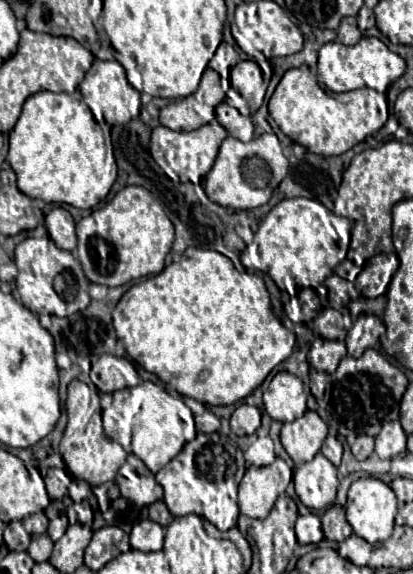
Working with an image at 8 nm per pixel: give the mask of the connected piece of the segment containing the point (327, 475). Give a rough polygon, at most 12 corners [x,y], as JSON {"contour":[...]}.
{"contour":[[316,454],[294,472],[300,502],[310,510],[334,504],[338,472]]}

